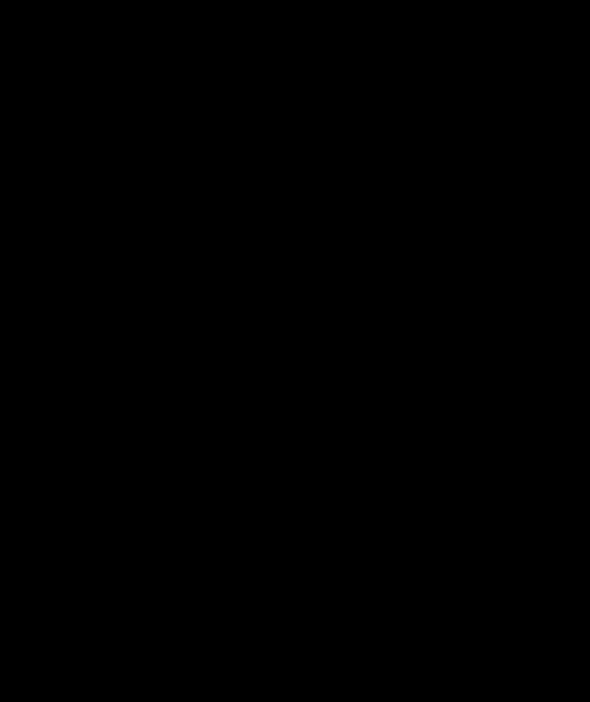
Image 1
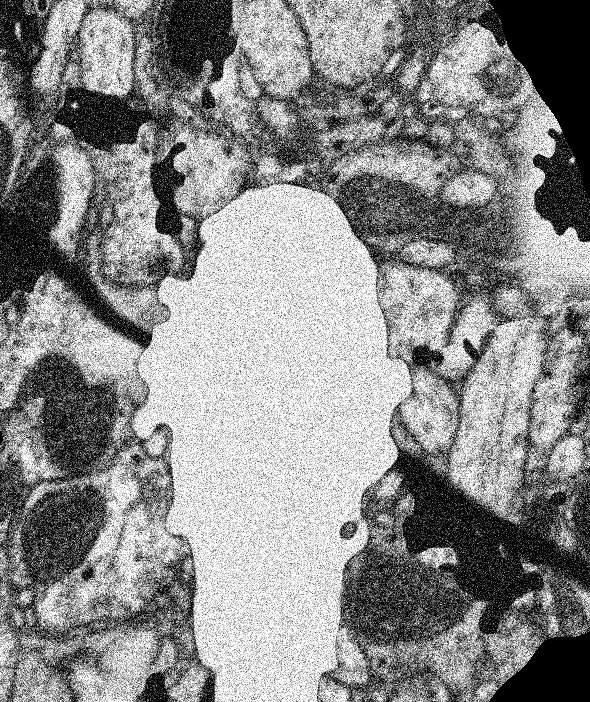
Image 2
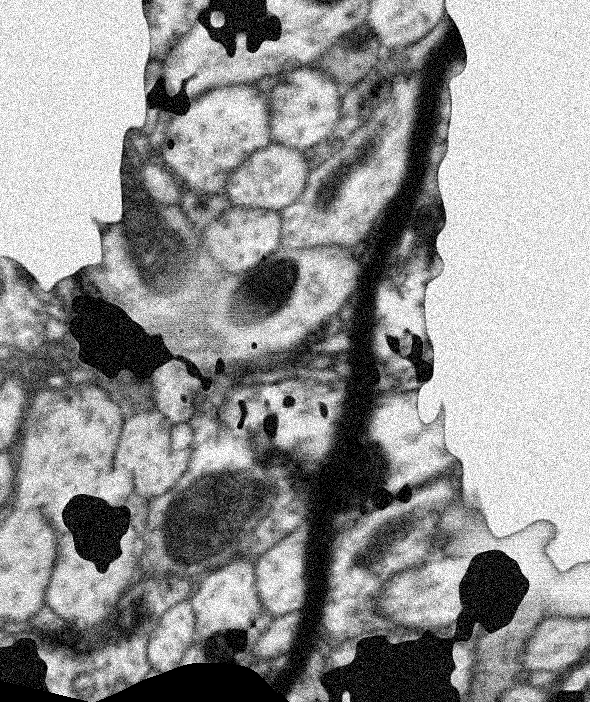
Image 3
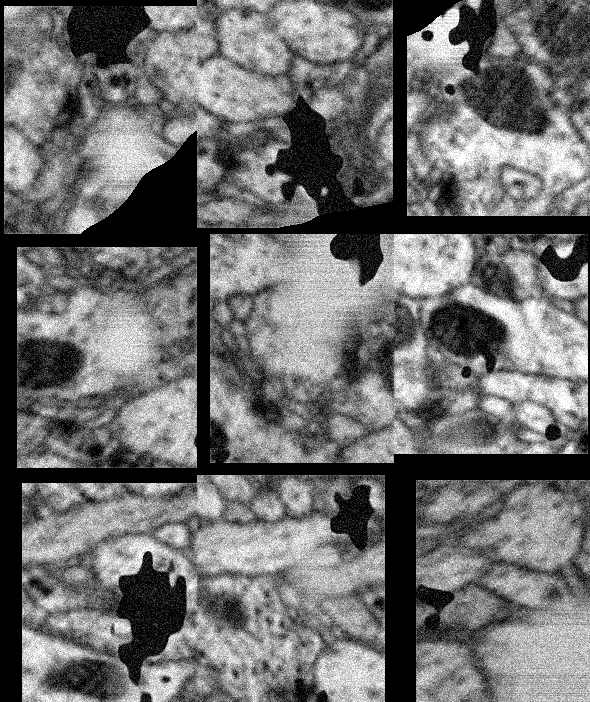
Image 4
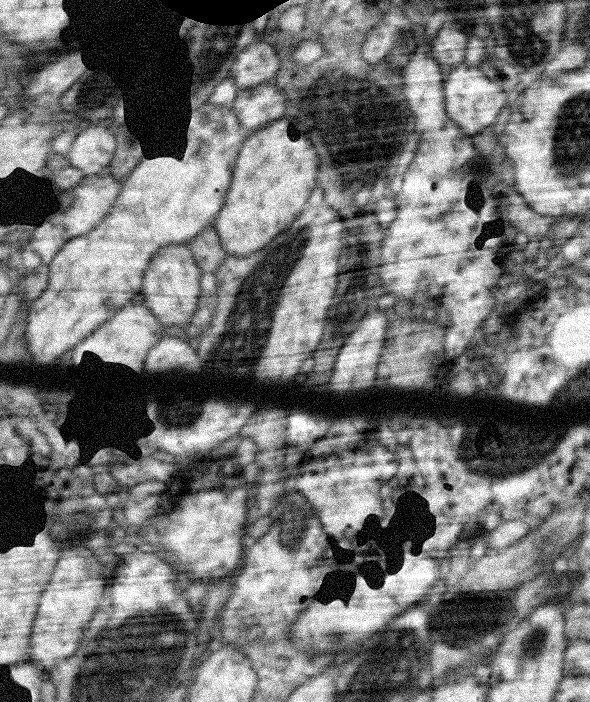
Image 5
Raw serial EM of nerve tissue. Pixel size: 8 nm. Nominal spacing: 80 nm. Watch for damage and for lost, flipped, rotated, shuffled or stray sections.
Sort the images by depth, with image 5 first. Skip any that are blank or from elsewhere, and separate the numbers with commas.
5, 2, 3, 4

